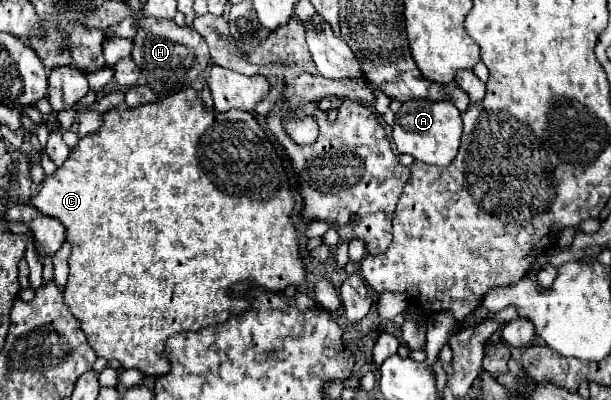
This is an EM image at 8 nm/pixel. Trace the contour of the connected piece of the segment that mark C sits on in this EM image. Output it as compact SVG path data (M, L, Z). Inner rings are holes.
M186 87L174 95L168 95L160 101L146 103L132 109L110 109L102 115L102 127L86 135L78 141L78 145L70 151L70 157L62 167L54 171L54 175L44 177L40 183L40 191L32 197L32 205L48 215L58 219L66 229L66 241L72 245L72 253L68 259L70 275L68 285L64 287L64 305L70 313L80 321L82 331L86 333L88 345L102 359L116 359L122 369L138 369L144 375L162 375L170 371L166 365L164 343L170 335L180 331L198 331L208 325L218 325L226 321L234 313L242 313L248 309L248 301L242 297L230 297L228 289L234 283L252 283L270 291L284 291L286 285L300 285L306 277L304 261L298 253L298 231L290 221L290 211L294 207L294 199L288 185L288 169L290 161L286 161L284 149L272 141L266 131L256 123L254 115L248 111L226 111L218 113L214 109L206 109L198 99L196 91Z

